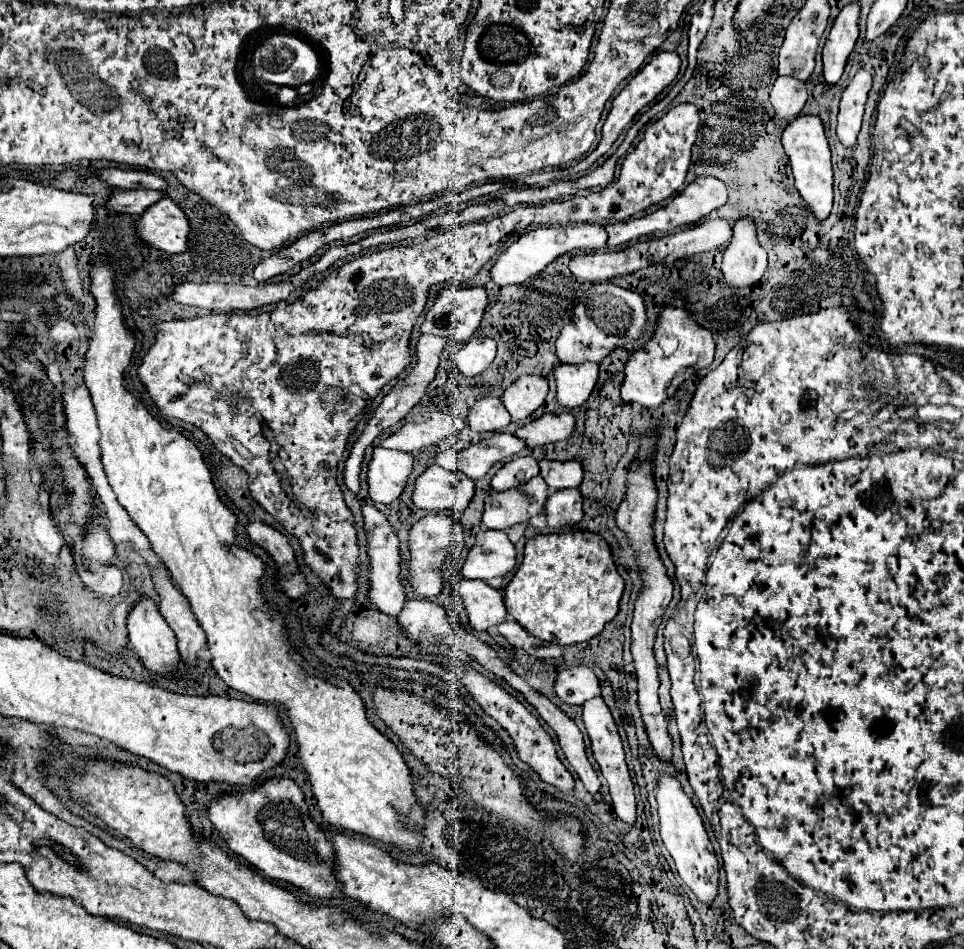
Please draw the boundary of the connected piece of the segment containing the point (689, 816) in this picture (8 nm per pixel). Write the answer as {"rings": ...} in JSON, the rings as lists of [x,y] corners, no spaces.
{"rings":[[[660,776],[656,782],[656,802],[660,818],[660,838],[674,858],[676,870],[686,886],[700,898],[700,902],[710,904],[718,892],[718,860],[712,842],[704,830],[702,818],[694,808],[692,800],[682,790],[682,784],[674,776]]]}

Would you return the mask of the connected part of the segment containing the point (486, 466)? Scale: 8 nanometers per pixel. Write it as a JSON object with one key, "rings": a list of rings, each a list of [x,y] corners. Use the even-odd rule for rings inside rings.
{"rings":[[[494,434],[488,440],[472,444],[460,452],[446,450],[434,456],[434,462],[446,470],[462,472],[464,476],[478,480],[484,476],[496,462],[506,460],[526,448],[526,442],[514,434]]]}

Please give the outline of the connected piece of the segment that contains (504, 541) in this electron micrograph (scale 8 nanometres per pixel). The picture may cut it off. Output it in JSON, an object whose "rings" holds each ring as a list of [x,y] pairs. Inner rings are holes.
{"rings":[[[480,530],[474,538],[474,546],[468,550],[462,562],[462,578],[490,580],[494,576],[506,576],[516,566],[514,544],[502,530]]]}

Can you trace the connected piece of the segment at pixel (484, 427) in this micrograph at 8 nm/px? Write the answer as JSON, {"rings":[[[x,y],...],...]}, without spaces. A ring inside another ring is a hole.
{"rings":[[[494,396],[480,398],[468,414],[468,426],[474,432],[496,432],[508,424],[510,424],[510,414],[506,412],[502,400]]]}

